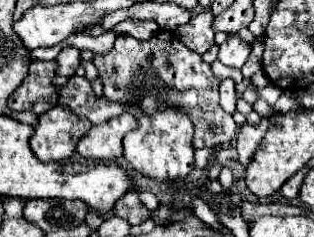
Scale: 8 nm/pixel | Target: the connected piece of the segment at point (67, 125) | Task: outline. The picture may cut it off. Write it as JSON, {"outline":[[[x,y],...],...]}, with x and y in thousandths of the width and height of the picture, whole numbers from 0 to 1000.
{"outline":[[[197,439],[166,447],[121,506],[96,620],[134,684],[210,684],[242,641],[248,591],[293,532],[277,498],[242,489]]]}

